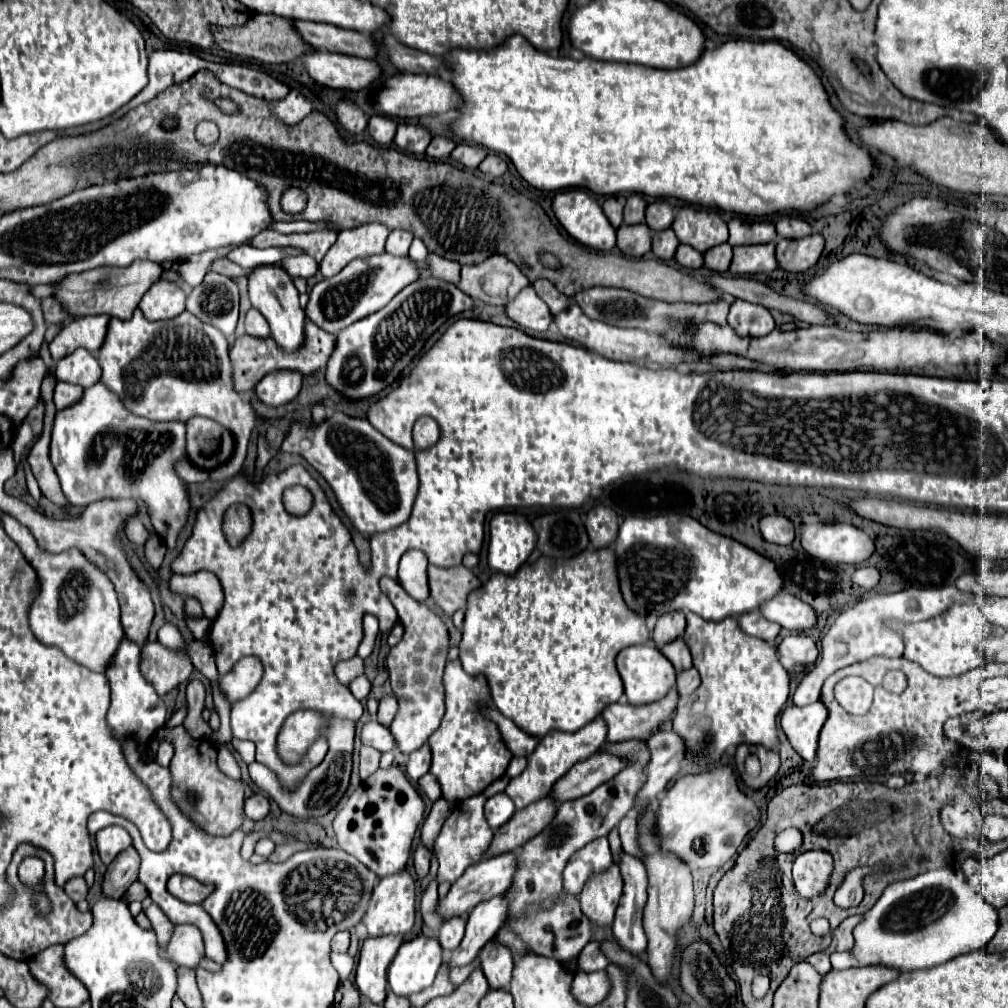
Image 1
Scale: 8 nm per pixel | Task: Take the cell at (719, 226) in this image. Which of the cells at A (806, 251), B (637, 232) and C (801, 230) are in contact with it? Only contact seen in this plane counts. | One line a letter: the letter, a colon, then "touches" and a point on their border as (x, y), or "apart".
A: apart
B: apart
C: apart

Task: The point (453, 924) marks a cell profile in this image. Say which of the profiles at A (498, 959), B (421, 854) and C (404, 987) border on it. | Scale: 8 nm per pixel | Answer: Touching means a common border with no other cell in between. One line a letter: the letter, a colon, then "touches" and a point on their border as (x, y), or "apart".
A: apart
B: apart
C: touches (439, 943)

